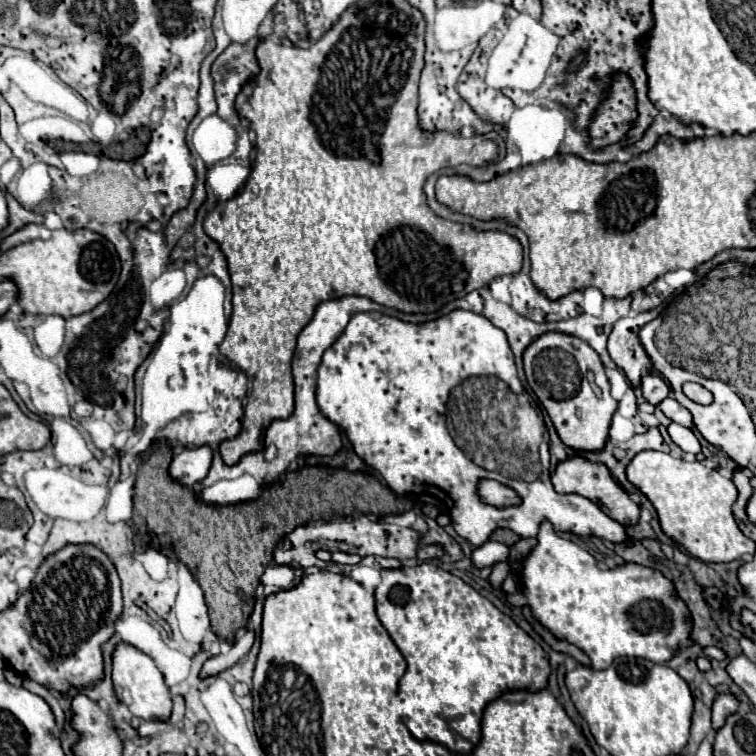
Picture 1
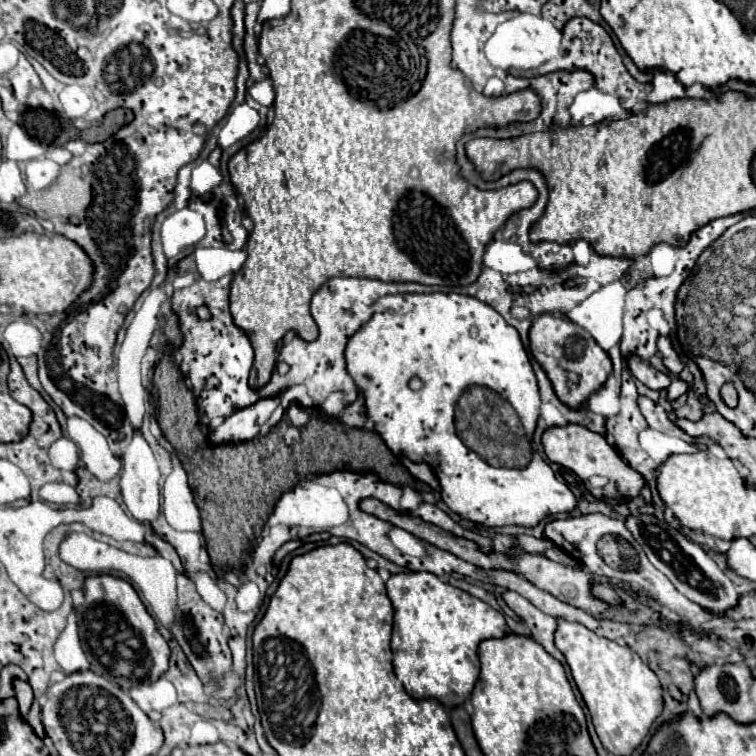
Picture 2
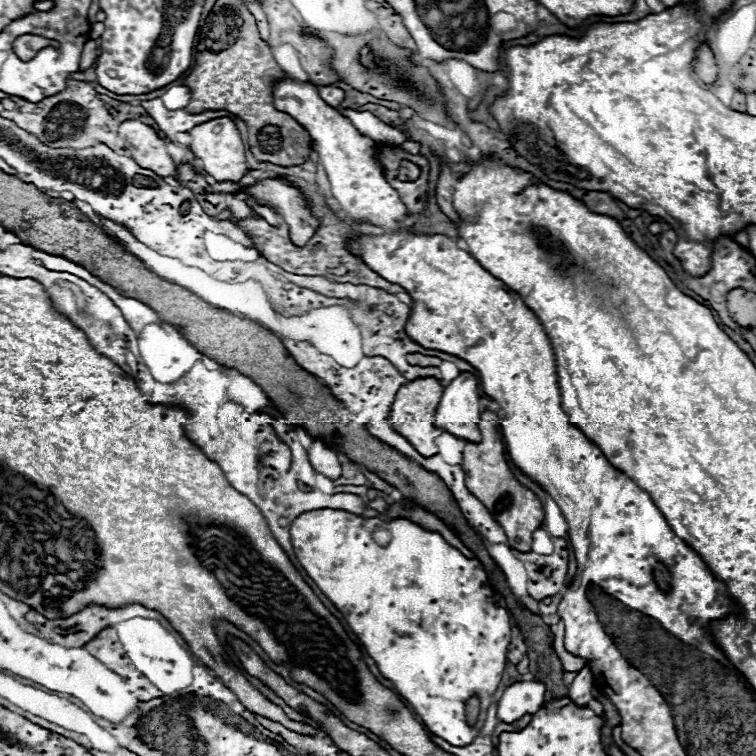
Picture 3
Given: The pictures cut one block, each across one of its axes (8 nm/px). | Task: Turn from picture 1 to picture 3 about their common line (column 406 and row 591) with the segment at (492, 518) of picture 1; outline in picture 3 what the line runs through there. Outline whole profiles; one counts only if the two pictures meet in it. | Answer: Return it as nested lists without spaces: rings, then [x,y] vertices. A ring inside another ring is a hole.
[[[322,508],[304,512],[290,524],[290,536],[296,558],[306,574],[342,612],[382,676],[394,684],[396,692],[422,718],[424,726],[452,746],[470,744],[480,732],[492,694],[502,680],[512,638],[510,614],[506,608],[494,606],[494,590],[482,564],[476,558],[466,558],[438,532],[424,530],[416,522],[382,522],[380,518],[362,518],[344,510]],[[372,522],[384,524],[390,530],[392,540],[386,548],[372,544]],[[474,694],[480,696],[480,716],[474,726],[468,726],[464,706]]]

